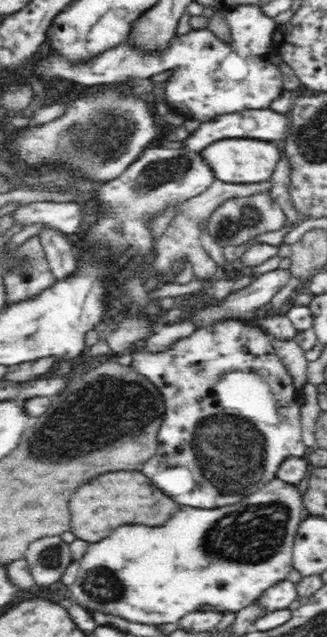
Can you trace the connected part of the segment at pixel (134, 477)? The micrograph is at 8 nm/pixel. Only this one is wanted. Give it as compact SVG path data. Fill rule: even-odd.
M108 472L94 478L90 484L80 488L72 496L72 532L88 542L98 542L110 536L122 524L166 524L178 510L180 504L166 496L158 486L152 484L142 472Z

